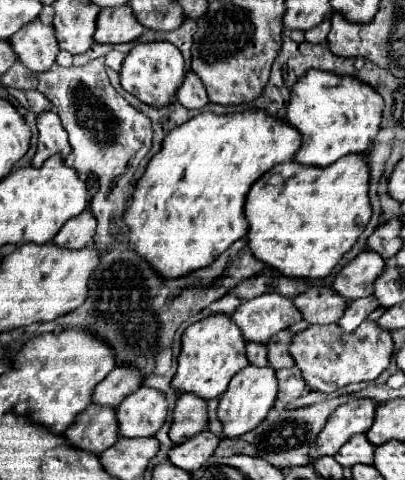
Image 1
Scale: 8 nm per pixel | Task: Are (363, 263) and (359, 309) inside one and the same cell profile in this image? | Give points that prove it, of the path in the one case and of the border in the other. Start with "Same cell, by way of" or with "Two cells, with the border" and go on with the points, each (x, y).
Two cells, with the border (349, 301), (359, 300), (360, 298), (372, 295)

